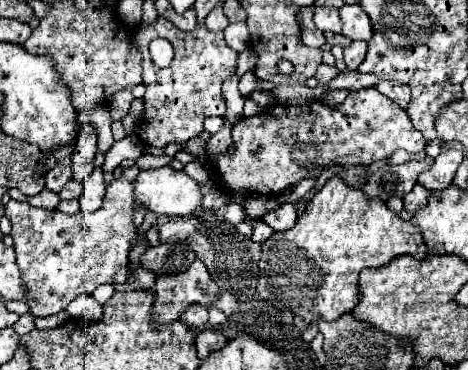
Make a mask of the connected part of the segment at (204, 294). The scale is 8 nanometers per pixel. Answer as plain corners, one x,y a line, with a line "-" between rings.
194,260
186,272
182,274
172,274
172,276
158,276
156,284
154,284
154,292
156,292
156,300
154,300
154,326
156,324
168,324
178,320
184,310
190,304
214,304
218,310
222,310
226,316
234,314
238,310
238,300
236,296
232,296
230,292
222,290
208,274
206,266
200,260

